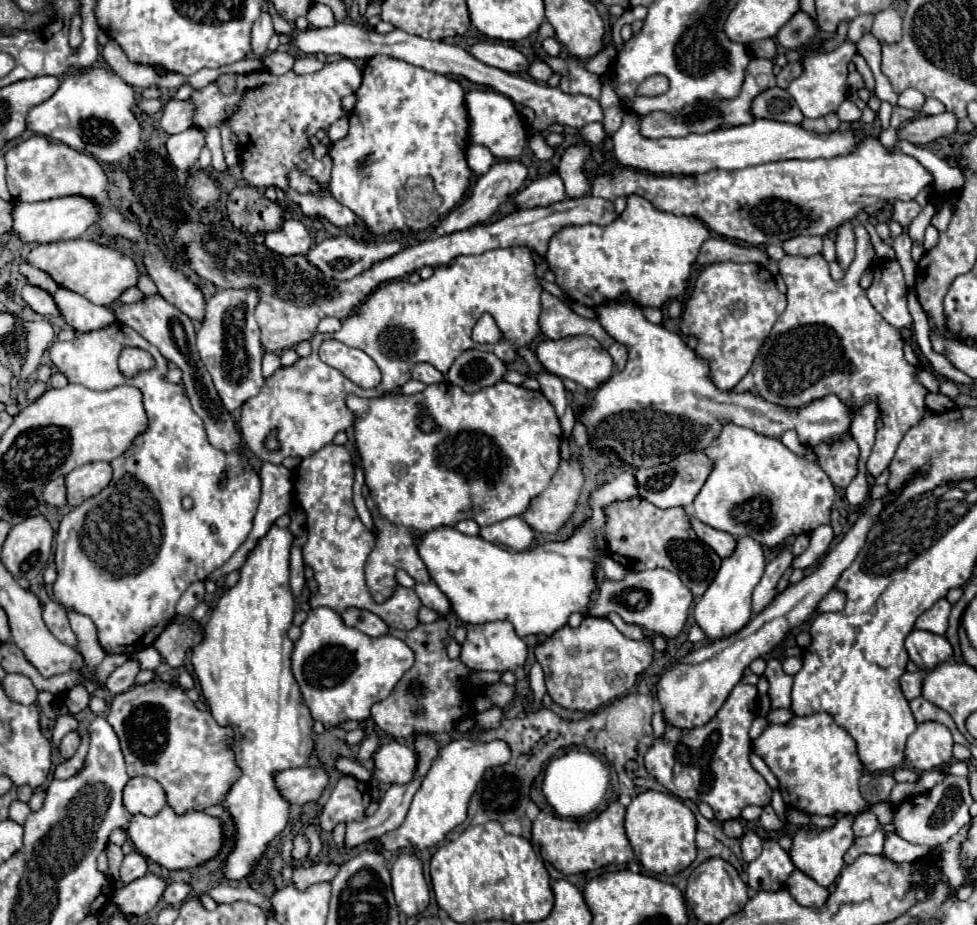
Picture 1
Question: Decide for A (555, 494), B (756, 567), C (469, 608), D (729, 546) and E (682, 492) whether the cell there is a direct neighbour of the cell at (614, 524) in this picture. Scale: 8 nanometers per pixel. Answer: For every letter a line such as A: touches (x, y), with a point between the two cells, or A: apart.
A: apart
B: touches (712, 580)
C: touches (606, 519)
D: touches (703, 539)
E: touches (661, 507)

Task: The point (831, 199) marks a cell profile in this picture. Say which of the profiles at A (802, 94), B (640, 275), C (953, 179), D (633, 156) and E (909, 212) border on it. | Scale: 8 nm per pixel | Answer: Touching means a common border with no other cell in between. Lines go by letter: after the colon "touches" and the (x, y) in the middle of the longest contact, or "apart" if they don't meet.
A: apart
B: touches (669, 211)
C: touches (919, 162)
D: touches (740, 168)
E: touches (903, 201)

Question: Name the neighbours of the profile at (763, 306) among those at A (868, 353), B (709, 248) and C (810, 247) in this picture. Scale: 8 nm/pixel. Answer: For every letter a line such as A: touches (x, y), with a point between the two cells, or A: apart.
A: touches (763, 343)
B: touches (735, 261)
C: apart

